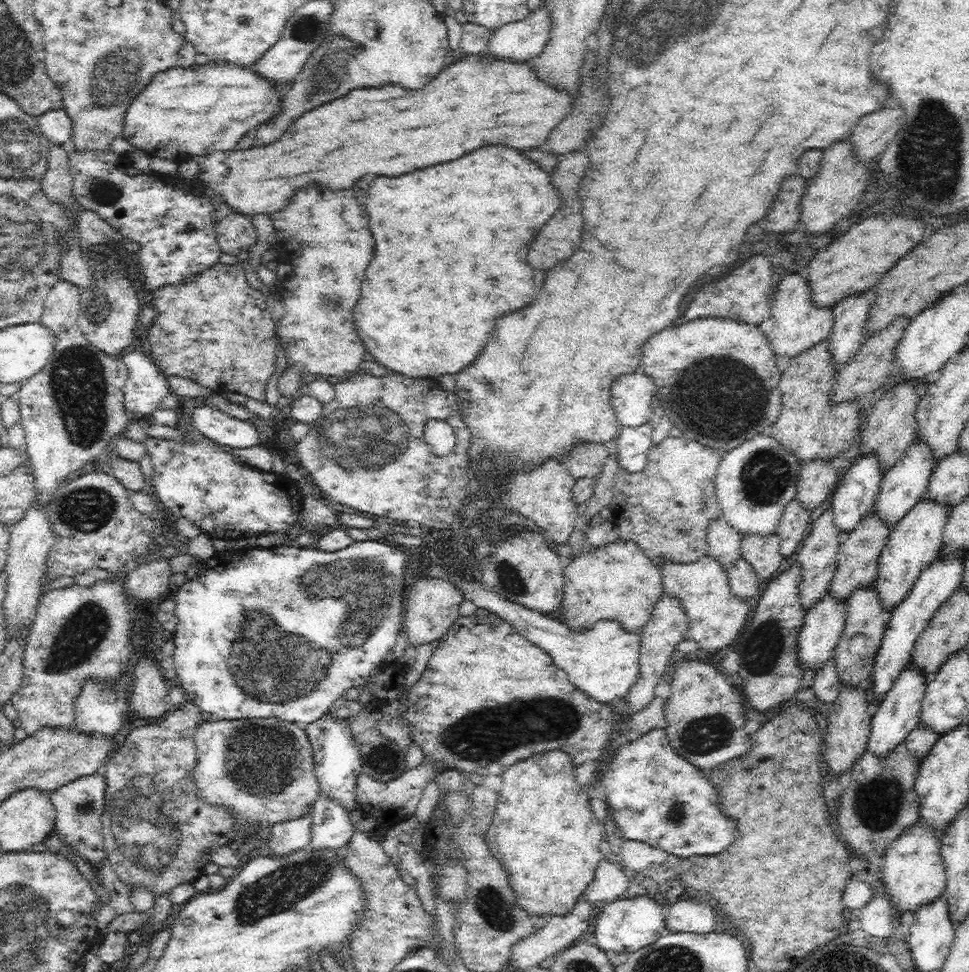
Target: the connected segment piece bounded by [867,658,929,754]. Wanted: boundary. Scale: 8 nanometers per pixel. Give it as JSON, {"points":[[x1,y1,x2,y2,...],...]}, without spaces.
{"points":[[911,658,904,664,900,674,892,682,890,690,873,707,874,712,867,740,870,750,878,754,888,754,888,750,892,750,892,746,896,746,898,742,904,741,908,732,921,721,921,702,926,694,928,678,923,668,920,668]]}

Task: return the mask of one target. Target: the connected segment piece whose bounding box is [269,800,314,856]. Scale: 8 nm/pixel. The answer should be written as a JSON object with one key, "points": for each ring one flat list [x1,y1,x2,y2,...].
{"points":[[312,800,304,803,309,808,301,813,298,817,286,820,276,820,272,822,271,836,269,847,274,854,288,854,300,848,308,848,312,840]]}

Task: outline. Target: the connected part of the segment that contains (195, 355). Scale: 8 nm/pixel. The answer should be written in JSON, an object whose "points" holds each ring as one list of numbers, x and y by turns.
{"points":[[218,263,183,285,163,286,151,293,152,300,149,303,156,316,147,330,148,341,145,350,166,377,186,376,216,393,240,393,258,402,266,400,268,380,276,372,277,360,272,340,274,322,270,320,270,312,266,308,268,296,248,284,241,264,230,266]]}

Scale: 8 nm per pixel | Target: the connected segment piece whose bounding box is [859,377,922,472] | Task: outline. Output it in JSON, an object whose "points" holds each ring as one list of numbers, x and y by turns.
{"points":[[905,378,898,382,896,386,890,388,874,406,865,413,864,425,859,437,862,439,861,450,863,452,873,452,879,456,884,468,894,466,894,463,902,452,908,448,918,436,919,424,917,419,917,406,919,405,922,391,916,389,918,380,916,378]]}

